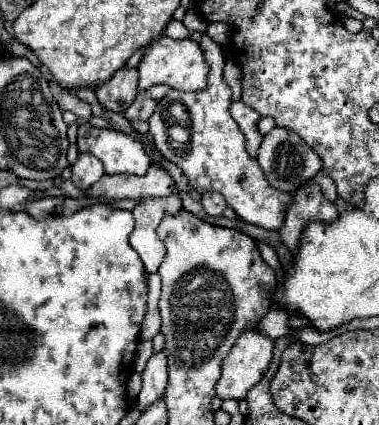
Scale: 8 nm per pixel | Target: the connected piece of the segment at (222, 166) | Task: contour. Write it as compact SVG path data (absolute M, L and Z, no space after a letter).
M203 31L199 47L209 63L207 87L195 93L171 89L159 103L149 119L155 147L173 163L177 163L189 177L191 185L199 191L217 191L235 209L235 213L257 227L281 229L285 223L285 209L291 205L293 195L281 193L265 181L261 167L245 151L245 137L239 125L229 115L231 89L223 79L225 57L221 47Z

